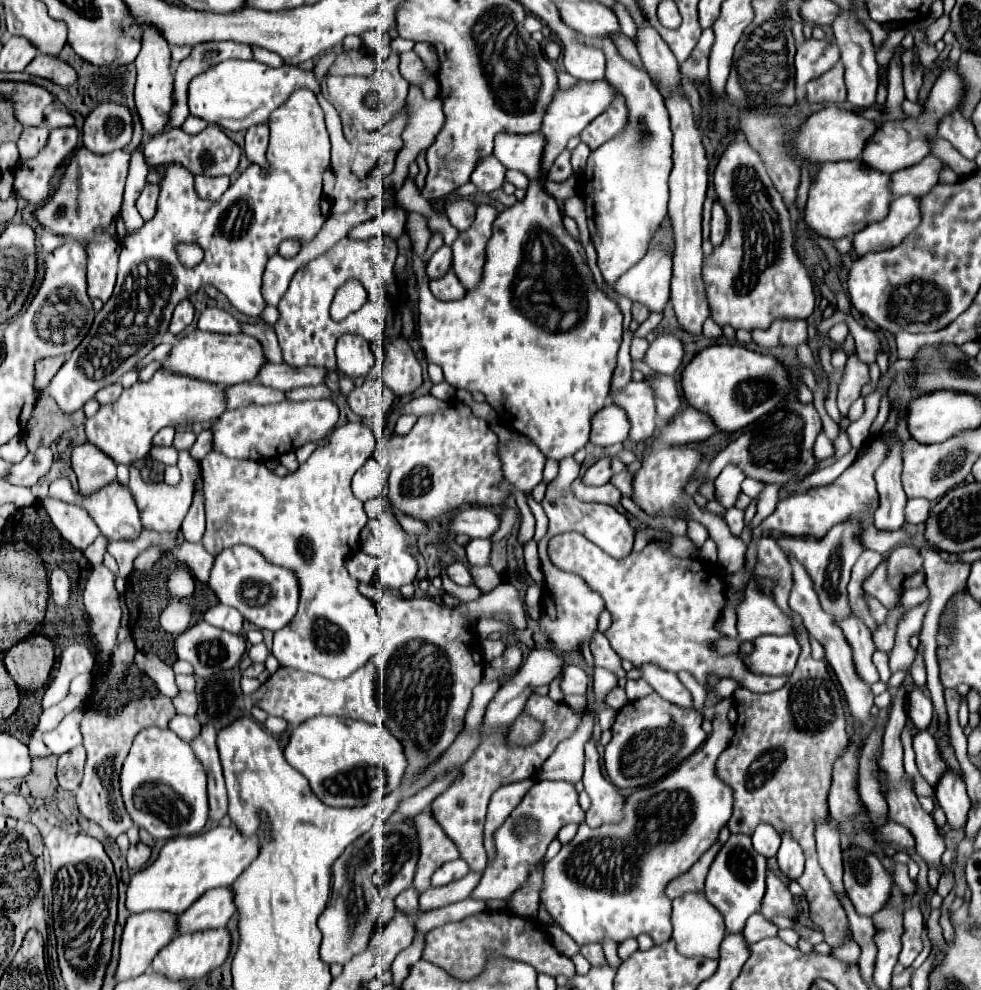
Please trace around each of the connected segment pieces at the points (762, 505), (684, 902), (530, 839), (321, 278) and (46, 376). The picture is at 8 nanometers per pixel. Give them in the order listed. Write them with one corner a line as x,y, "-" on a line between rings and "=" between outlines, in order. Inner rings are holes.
767,484
763,488
763,492
757,496
757,514
751,522
751,528
757,528
777,506
777,492
779,492
779,486
773,486
773,484
=
685,892
683,896
673,900
673,940
677,944
679,954
683,956
709,956
717,958
719,956
719,944
725,936
725,926
723,926
723,916
717,908
709,904
703,892
=
565,780
535,782
529,788
529,792
523,796
523,800
517,804
517,808
509,814
505,824
495,832
497,856
491,864
487,864
481,882
471,892
471,898
473,900
491,900
491,898
507,900
517,890
517,886
521,886
527,880
531,864
539,862
545,856
549,842
555,838
555,832
559,832
559,828
569,822
583,822
583,820
585,820
585,812
577,802
577,792
571,782
565,782
=
381,236
367,240
343,238
323,256
311,260
299,268
289,284
289,290
279,302
281,318
275,324
279,346
283,358
289,366
317,366
327,370
337,370
335,362
335,344
343,334
357,334
371,342
383,338
387,308
391,308
393,298
397,296
397,278
393,274
393,264
397,258
397,244
383,242
-
347,278
357,278
369,292
367,308
351,314
343,322
333,322
329,316
329,304
333,300
335,288
339,288
=
55,356
55,358
43,358
35,362
35,382
33,386
37,390
43,390
49,380
57,374
57,370
63,366
63,362
67,360
67,356

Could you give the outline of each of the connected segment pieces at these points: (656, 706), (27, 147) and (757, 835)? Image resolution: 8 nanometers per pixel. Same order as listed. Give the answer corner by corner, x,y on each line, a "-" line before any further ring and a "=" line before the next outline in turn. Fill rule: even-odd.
657,692
627,702
611,728
613,738
605,746
605,770
617,788
651,786
671,774
687,756
691,756
707,738
701,728
703,716
695,708
681,708
663,700
=
35,126
35,128
23,128
19,140
17,140
17,148
21,152
21,156
35,156
43,146
45,140
49,136
49,128
47,126
=
767,824
757,826
757,830
753,832
751,838
753,838
753,848
765,858
773,858
781,844
781,836
777,834
777,830

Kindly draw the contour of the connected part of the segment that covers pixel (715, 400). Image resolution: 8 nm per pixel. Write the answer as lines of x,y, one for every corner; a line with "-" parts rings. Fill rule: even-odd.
713,344
683,368
681,390
687,404
709,416
717,430
737,432
785,400
791,384
775,358
751,352
741,344

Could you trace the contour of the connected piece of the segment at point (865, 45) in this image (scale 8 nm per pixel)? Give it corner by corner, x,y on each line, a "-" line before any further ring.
843,10
843,14
833,22
835,42
841,50
841,62
845,64
845,84
847,84
847,100
855,108
869,108
875,104
875,94
879,86
879,66
875,60
875,46
871,44
869,32
859,24
855,14

